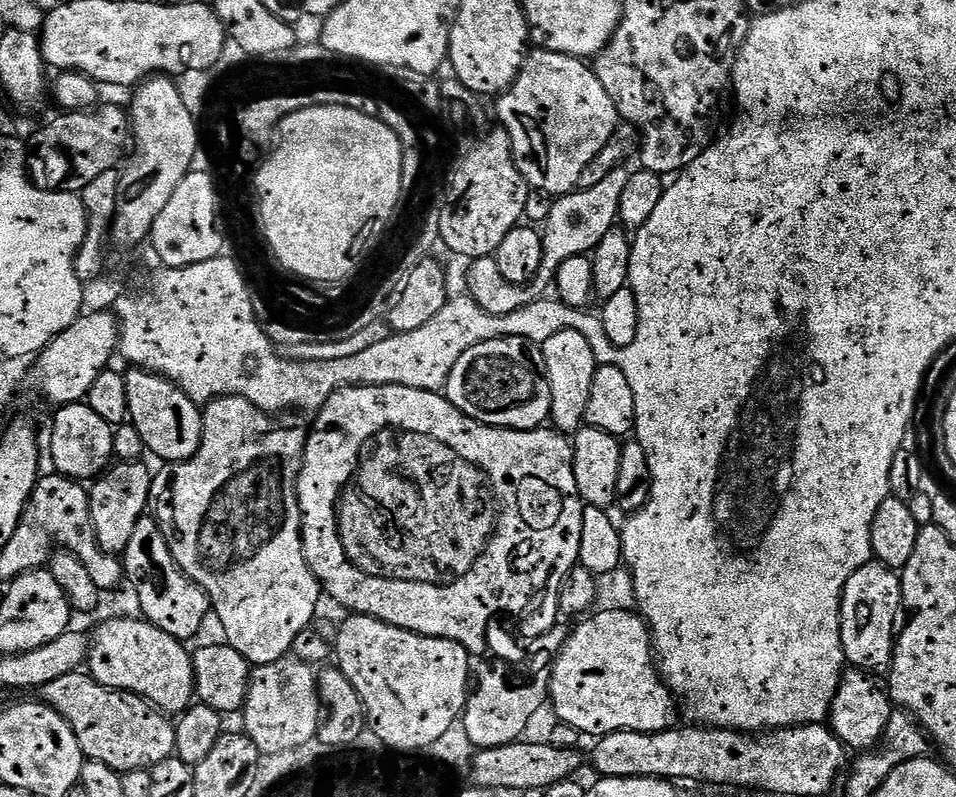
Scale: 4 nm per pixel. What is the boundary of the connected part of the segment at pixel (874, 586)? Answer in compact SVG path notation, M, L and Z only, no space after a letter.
M869 562L866 566L854 570L854 574L850 574L840 599L840 633L844 658L849 665L891 665L898 635L896 615L904 604L900 578L901 573L897 569L887 568L879 562Z

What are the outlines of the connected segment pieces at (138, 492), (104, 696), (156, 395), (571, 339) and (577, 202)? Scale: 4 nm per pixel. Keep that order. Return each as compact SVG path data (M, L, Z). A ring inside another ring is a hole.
M116 462L91 485L90 514L98 542L107 552L122 554L130 546L134 526L149 511L152 477L144 462Z
M81 670L62 674L62 678L54 678L42 690L43 699L55 712L62 714L74 730L78 742L82 746L85 757L98 762L106 762L118 773L130 770L151 770L158 766L158 762L166 762L166 758L173 756L176 750L176 726L173 717L161 708L133 692L121 692L118 688L102 686L91 674Z
M133 367L131 371L124 376L128 420L136 427L138 434L142 434L145 449L149 453L153 452L160 462L194 458L194 454L198 454L204 433L201 405L195 404L177 384L171 384L157 372L146 372L137 367Z
M562 330L542 345L542 351L544 371L548 373L548 380L552 383L551 423L565 434L575 433L588 416L588 403L598 367L594 350L578 330Z
M621 166L616 168L598 186L590 186L573 190L566 196L555 201L554 223L556 236L548 236L544 241L544 266L538 277L539 283L551 285L556 278L558 266L566 262L566 258L574 258L591 253L606 238L606 234L617 223L620 214L622 194L628 185L629 169Z

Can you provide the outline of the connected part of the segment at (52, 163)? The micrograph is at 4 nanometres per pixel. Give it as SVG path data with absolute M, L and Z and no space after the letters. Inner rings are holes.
M102 104L91 110L65 111L60 114L64 116L42 125L32 141L27 141L28 174L39 188L80 194L98 174L119 165L120 155L122 160L130 140L130 116L116 104Z

